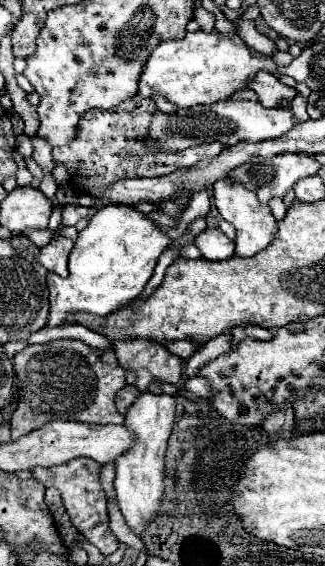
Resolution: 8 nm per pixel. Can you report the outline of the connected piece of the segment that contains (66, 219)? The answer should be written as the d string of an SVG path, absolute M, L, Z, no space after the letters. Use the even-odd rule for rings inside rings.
M66 206L62 211L62 222L58 230L68 226L75 226L75 224L86 216L94 216L99 209L97 207L85 206Z

